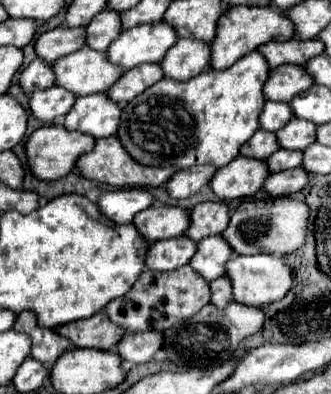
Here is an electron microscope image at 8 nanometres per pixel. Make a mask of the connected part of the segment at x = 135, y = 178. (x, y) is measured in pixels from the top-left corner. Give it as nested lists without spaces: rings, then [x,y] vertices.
[[[106,137],[106,139],[96,139],[96,147],[82,155],[78,159],[78,169],[84,177],[92,179],[92,181],[98,181],[98,183],[108,183],[108,185],[114,185],[114,187],[158,187],[162,183],[166,183],[174,169],[158,169],[158,167],[140,167],[140,163],[136,163],[128,151],[124,151],[124,147],[120,147],[120,139],[116,137]]]

